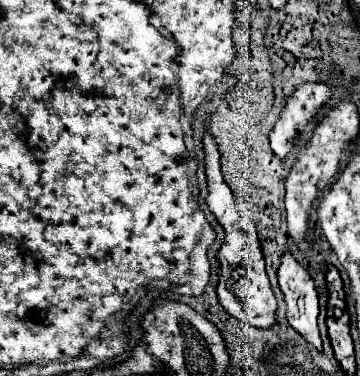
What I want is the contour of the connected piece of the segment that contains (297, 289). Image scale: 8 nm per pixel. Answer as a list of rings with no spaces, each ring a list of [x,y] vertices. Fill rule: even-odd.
[[[291,253],[281,257],[281,267],[277,271],[279,287],[287,303],[287,321],[299,331],[317,351],[323,351],[321,333],[317,327],[319,317],[319,297],[309,273],[293,259]]]

